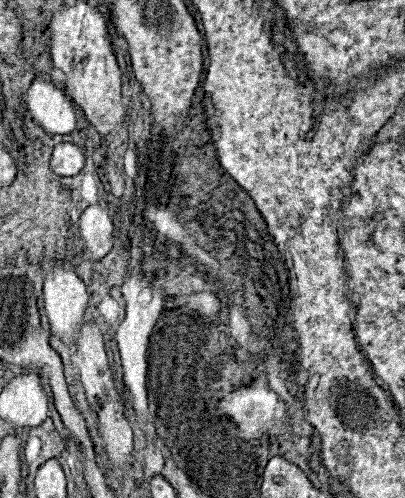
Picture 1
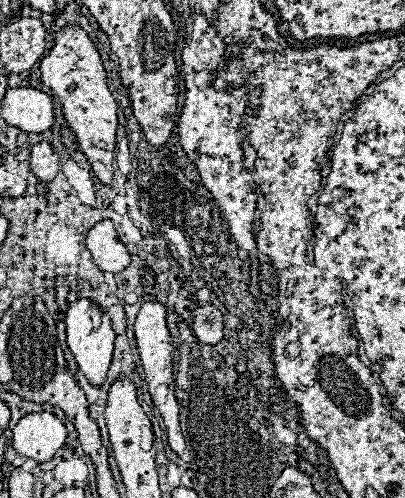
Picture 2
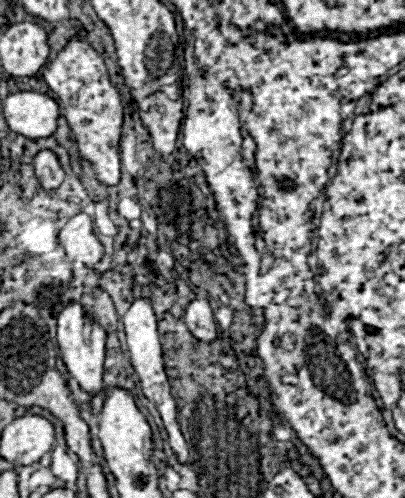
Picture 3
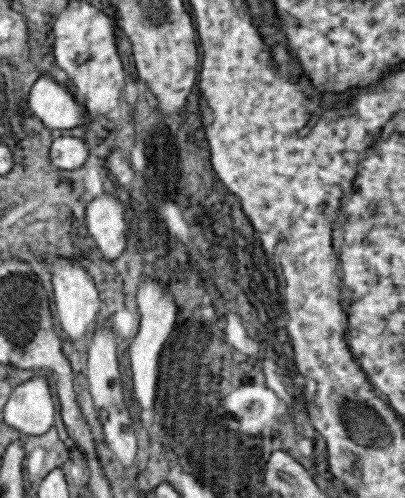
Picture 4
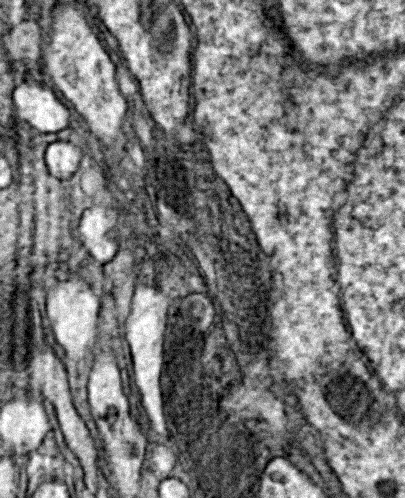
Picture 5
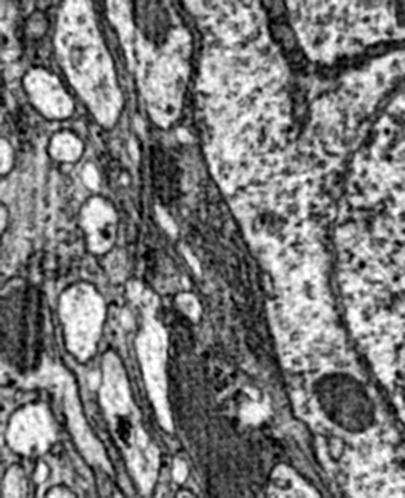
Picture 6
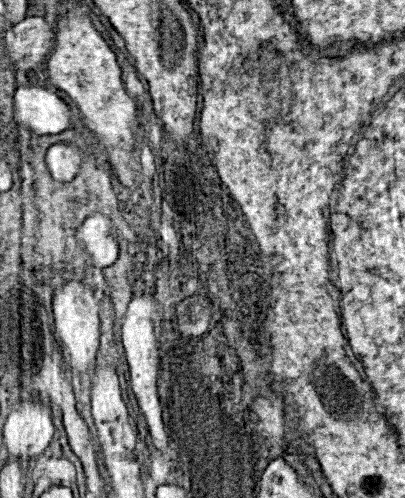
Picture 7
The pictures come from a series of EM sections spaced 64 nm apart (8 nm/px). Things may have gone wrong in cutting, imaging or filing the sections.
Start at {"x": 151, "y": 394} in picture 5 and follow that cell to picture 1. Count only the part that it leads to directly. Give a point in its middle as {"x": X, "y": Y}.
{"x": 144, "y": 305}

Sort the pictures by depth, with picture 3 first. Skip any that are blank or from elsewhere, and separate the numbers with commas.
3, 2, 7, 5, 6, 1, 4

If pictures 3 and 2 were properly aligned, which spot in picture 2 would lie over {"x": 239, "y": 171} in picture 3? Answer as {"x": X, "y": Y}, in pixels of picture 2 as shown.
{"x": 236, "y": 173}

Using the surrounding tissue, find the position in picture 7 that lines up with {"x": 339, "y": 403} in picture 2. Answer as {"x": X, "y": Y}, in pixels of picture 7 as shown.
{"x": 323, "y": 397}

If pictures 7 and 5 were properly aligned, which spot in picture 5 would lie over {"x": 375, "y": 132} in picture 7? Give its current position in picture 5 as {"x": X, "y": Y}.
{"x": 374, "y": 141}

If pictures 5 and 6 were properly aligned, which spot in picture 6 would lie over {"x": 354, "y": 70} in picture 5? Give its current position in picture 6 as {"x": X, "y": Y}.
{"x": 347, "y": 60}

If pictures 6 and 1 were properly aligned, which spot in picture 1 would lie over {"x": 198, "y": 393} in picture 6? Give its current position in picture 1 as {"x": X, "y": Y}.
{"x": 183, "y": 382}

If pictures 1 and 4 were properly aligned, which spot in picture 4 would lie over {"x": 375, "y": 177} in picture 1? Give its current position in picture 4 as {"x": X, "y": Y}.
{"x": 379, "y": 171}

